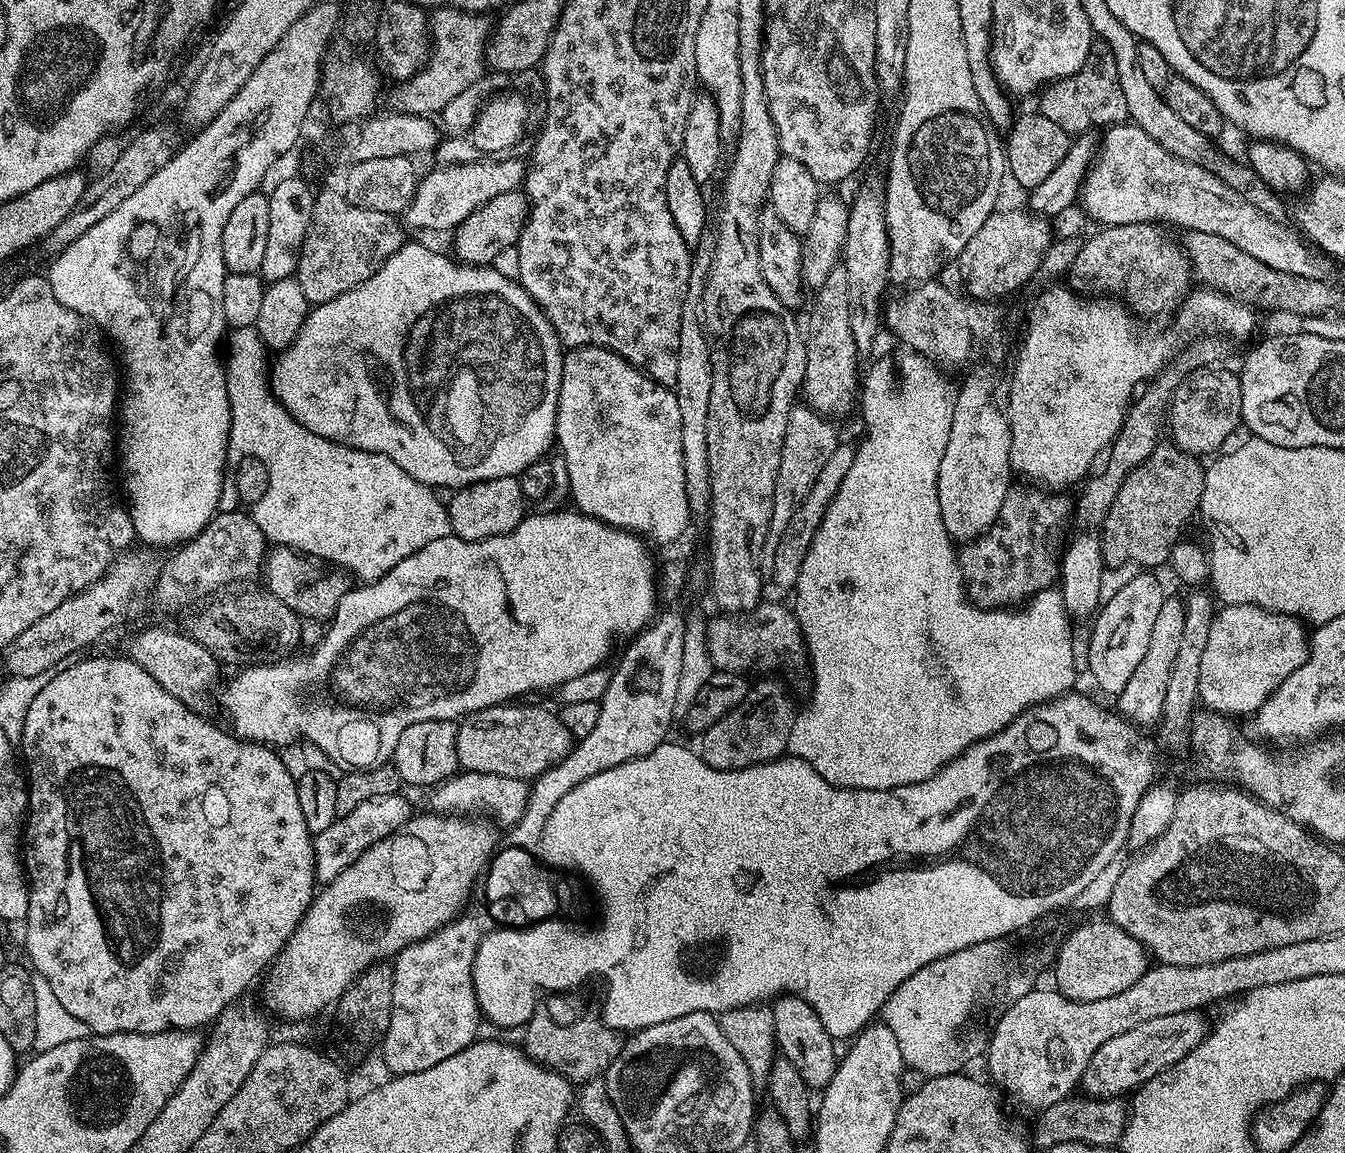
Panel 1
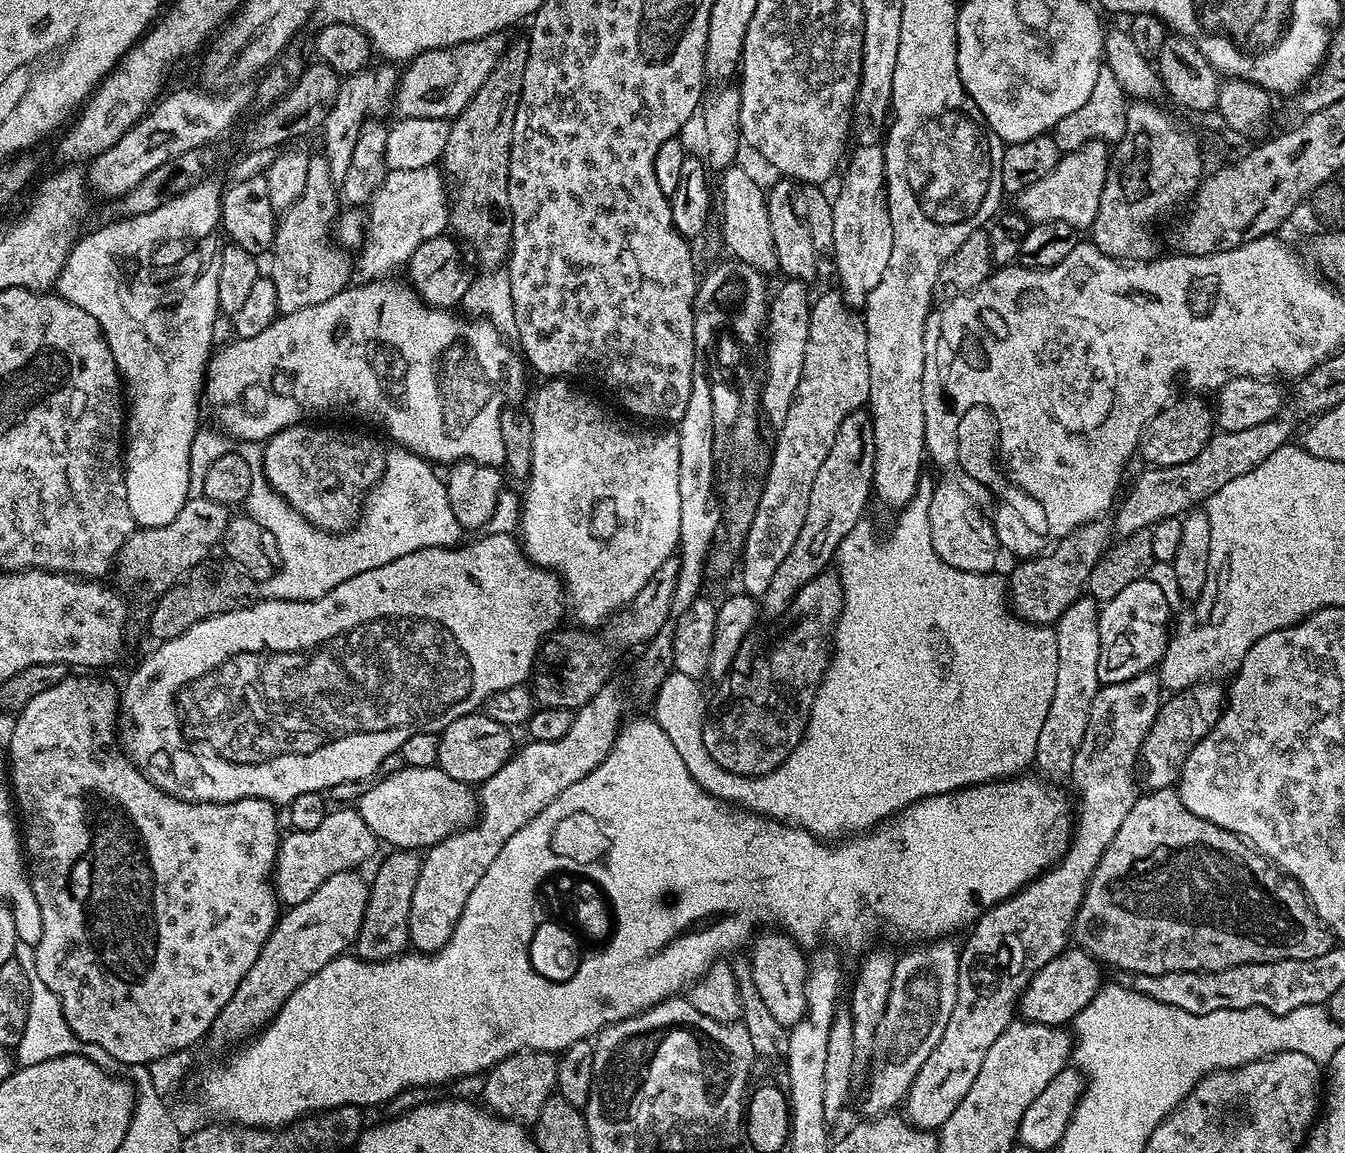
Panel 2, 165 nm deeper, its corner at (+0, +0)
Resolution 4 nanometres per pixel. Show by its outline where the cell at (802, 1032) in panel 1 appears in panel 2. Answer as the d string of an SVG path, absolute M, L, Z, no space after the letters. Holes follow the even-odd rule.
M764 930L751 941L750 959L754 986L758 986L758 995L766 1001L770 1014L785 1030L790 1030L806 1014L806 978L809 961L798 941L783 930Z

